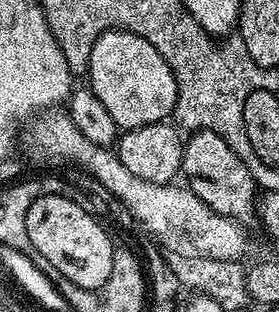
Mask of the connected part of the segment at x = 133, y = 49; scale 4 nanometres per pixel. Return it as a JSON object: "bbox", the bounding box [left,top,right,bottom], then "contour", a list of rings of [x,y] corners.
{"bbox":[87,29,177,131],"contour":[[[114,29],[105,31],[95,41],[89,58],[89,69],[87,72],[88,86],[103,101],[107,113],[115,117],[118,128],[125,131],[133,131],[136,127],[147,127],[152,123],[160,123],[168,120],[174,114],[177,105],[177,82],[163,57],[159,57],[159,49],[151,45],[151,41],[145,41],[131,31]]]}

